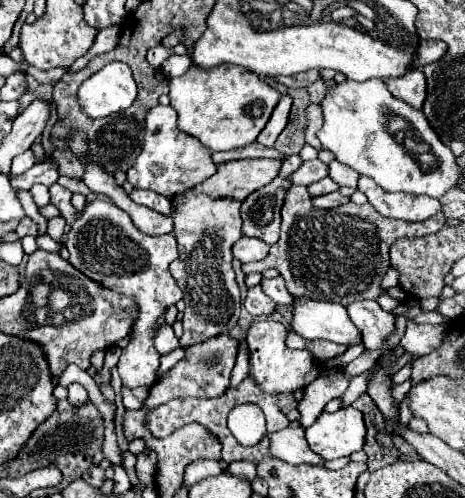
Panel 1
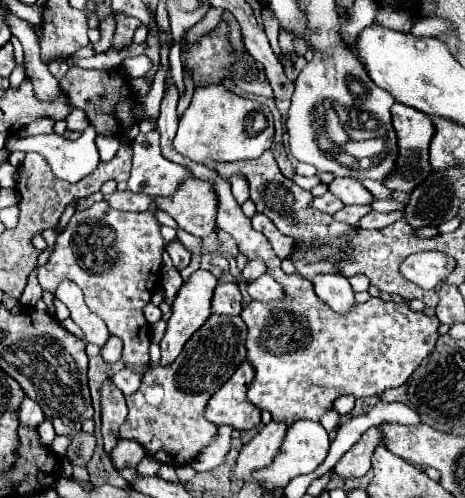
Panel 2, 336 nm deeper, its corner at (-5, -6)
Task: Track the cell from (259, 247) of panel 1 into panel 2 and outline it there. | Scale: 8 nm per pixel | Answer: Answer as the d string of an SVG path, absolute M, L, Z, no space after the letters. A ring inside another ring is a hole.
M168 68L168 74L166 74L166 82L168 82L168 88L166 88L166 94L162 98L162 104L160 104L160 116L158 116L158 130L160 130L160 146L162 146L162 154L172 160L172 162L178 162L186 168L190 168L190 172L196 176L196 178L206 178L214 184L216 192L218 192L218 218L216 218L216 224L220 230L228 232L236 244L238 244L238 250L240 254L244 254L248 260L264 260L266 266L268 266L268 274L284 288L286 292L286 300L280 302L280 304L258 304L256 310L252 304L248 304L244 310L242 310L242 320L246 322L248 326L248 340L246 340L246 348L248 348L248 360L252 362L254 370L256 370L256 376L254 376L254 382L248 390L248 398L252 404L256 404L258 408L262 410L270 410L272 412L272 420L276 422L284 422L286 426L290 426L292 422L300 420L300 418L308 418L308 420L320 420L330 408L332 408L332 402L338 398L338 396L344 396L344 394L352 394L356 398L368 398L368 396L382 396L388 388L398 388L402 384L408 382L408 378L414 374L414 370L420 366L420 362L434 350L436 346L436 340L438 340L438 318L436 316L426 316L424 312L412 312L408 308L406 302L392 302L392 300L382 300L382 298L370 298L366 304L356 304L354 312L350 314L336 314L330 306L326 306L316 294L314 294L314 288L312 288L312 282L302 278L300 274L290 274L290 276L284 276L282 268L280 268L280 258L274 254L270 242L258 232L252 228L250 224L250 218L244 216L242 212L242 206L238 206L236 198L232 196L230 192L230 182L228 180L222 180L222 176L202 164L196 164L196 162L190 162L186 158L182 158L174 146L172 146L172 140L176 136L176 128L178 128L178 114L176 114L176 106L178 106L178 88L172 80L172 74L170 74L170 68Z

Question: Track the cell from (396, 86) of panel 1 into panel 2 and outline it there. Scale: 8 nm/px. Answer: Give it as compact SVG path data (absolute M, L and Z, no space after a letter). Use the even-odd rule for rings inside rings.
M394 104L392 106L392 124L394 124L394 130L398 134L398 146L400 146L400 156L398 156L398 162L396 162L396 170L392 176L386 178L386 186L396 192L412 192L430 172L430 164L428 164L428 144L432 140L432 134L434 134L434 126L432 126L432 120L428 114L422 114L414 108L406 108L402 104Z

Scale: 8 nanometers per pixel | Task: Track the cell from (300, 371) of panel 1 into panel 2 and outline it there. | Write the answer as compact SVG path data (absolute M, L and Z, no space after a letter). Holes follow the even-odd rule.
M242 362L234 376L210 398L206 406L206 418L220 426L228 424L236 430L252 430L260 424L260 410L250 406L246 390L254 378L250 362Z

